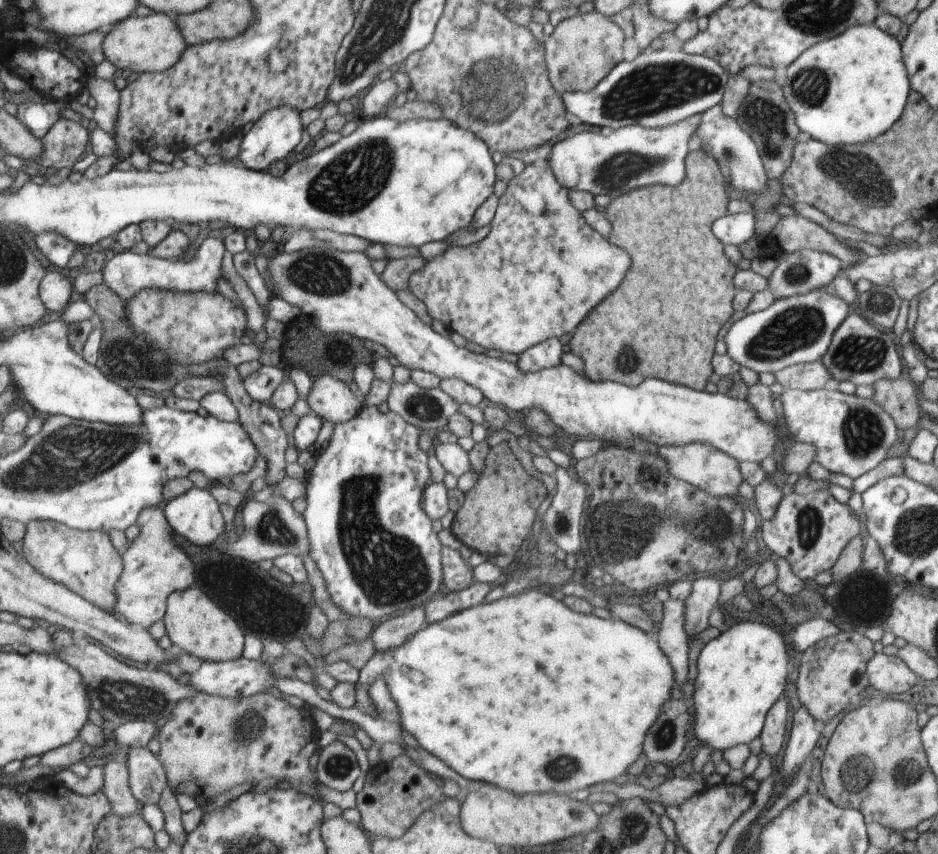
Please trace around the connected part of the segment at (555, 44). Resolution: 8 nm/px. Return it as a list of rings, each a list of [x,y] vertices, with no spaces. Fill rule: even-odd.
[[[595,11],[588,14],[577,13],[575,16],[565,19],[555,27],[554,33],[545,38],[544,41],[545,60],[550,82],[560,96],[563,96],[564,92],[587,92],[592,90],[623,61],[625,35],[622,33],[620,26],[613,22],[610,17],[603,16]]]

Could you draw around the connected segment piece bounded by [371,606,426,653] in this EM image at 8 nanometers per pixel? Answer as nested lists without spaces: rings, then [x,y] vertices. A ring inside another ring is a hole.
[[[423,606],[378,622],[371,634],[376,653],[388,653],[402,647],[422,628],[426,618]]]

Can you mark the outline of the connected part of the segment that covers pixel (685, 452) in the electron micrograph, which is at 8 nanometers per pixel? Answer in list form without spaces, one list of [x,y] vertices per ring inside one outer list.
[[[691,443],[684,447],[659,447],[657,454],[665,461],[668,473],[672,477],[696,486],[712,497],[734,503],[733,496],[738,494],[738,487],[743,482],[738,460],[699,443]]]

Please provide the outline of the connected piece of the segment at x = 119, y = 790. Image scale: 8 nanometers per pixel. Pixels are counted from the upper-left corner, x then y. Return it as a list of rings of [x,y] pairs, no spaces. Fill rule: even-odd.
[[[110,762],[104,766],[104,787],[102,792],[109,798],[113,814],[118,817],[133,816],[136,809],[136,800],[131,786],[128,786],[128,772],[124,764]]]

